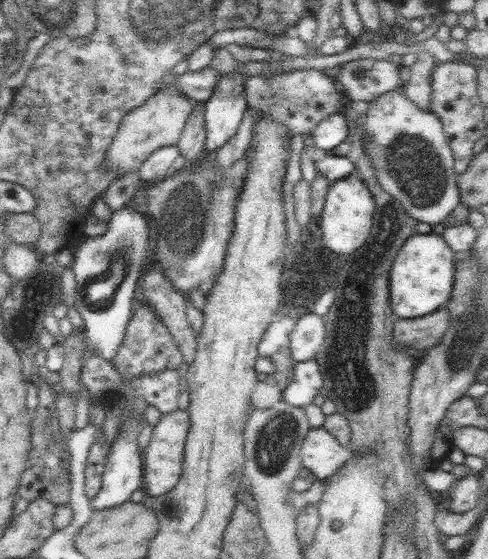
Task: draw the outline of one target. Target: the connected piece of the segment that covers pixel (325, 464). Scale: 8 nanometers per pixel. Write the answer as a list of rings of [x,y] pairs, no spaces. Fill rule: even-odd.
[[[311,427],[300,448],[303,467],[322,481],[333,476],[354,455],[350,447],[340,444],[324,427]]]

